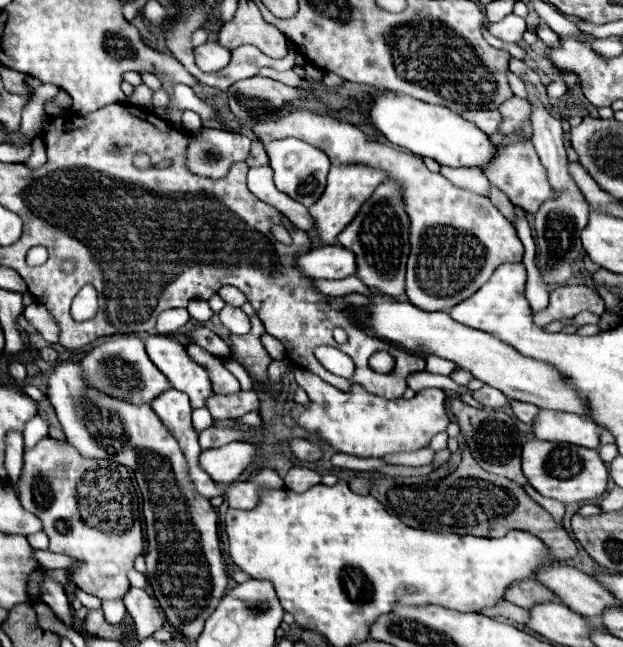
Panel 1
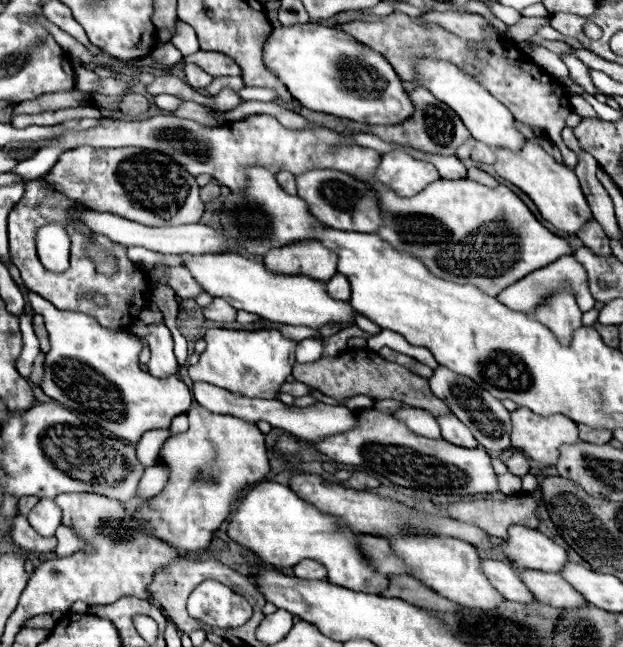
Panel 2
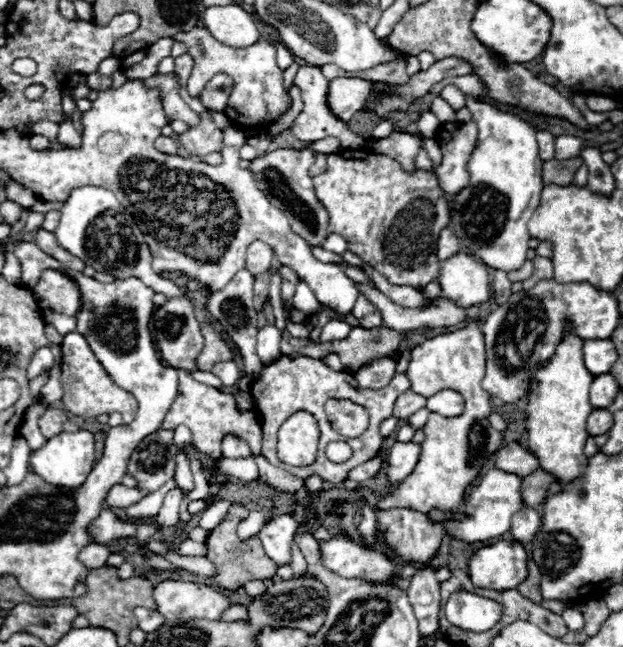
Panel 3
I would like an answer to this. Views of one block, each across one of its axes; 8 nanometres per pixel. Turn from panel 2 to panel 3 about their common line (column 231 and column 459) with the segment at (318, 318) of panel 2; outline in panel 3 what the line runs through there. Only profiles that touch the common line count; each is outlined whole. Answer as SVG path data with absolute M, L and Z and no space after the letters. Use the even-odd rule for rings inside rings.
M458 252L454 258L442 262L438 282L442 294L464 308L482 304L492 296L488 266L466 252Z

